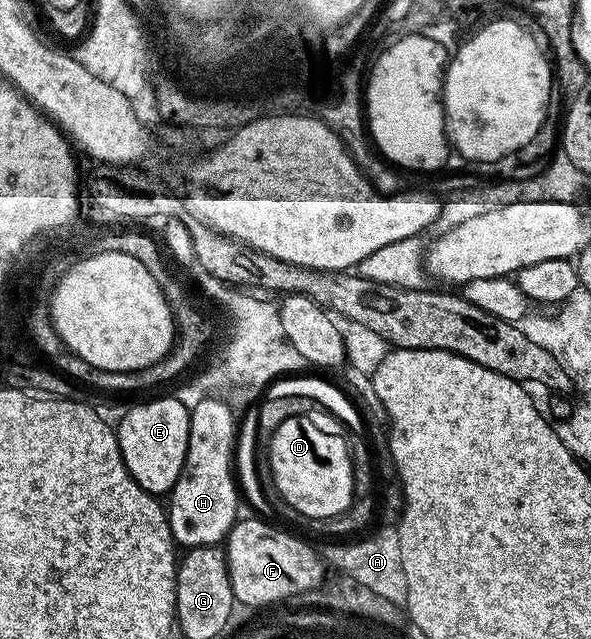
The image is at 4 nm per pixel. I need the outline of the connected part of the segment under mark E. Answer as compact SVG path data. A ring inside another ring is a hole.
M174 396L142 402L116 422L118 447L128 472L149 494L169 495L184 469L190 439L190 410Z

